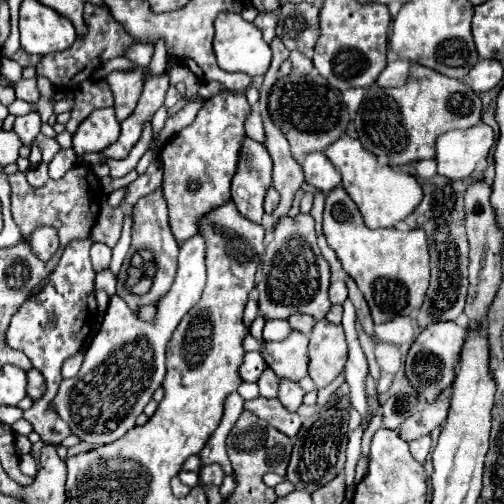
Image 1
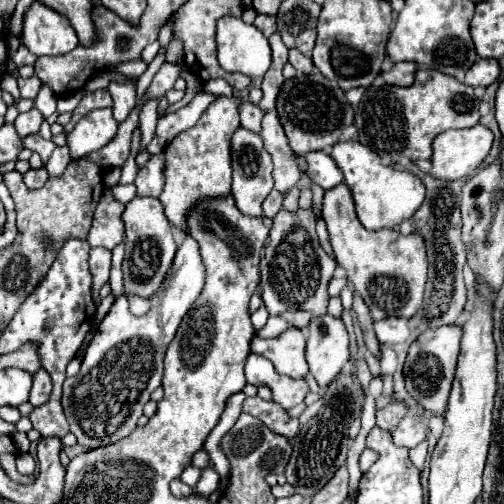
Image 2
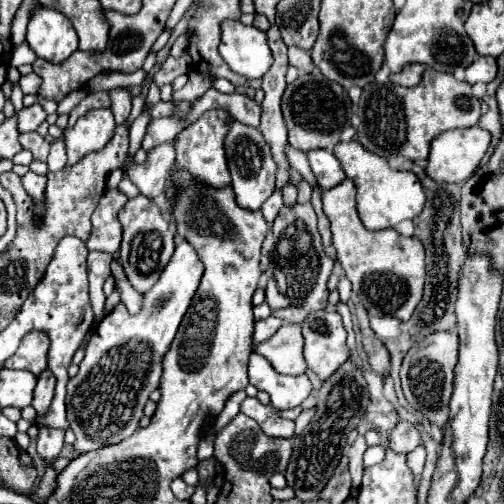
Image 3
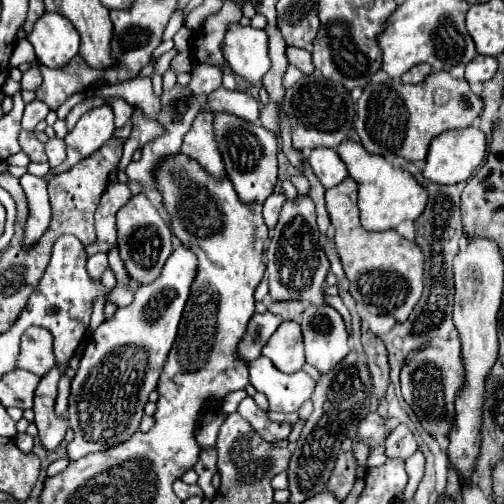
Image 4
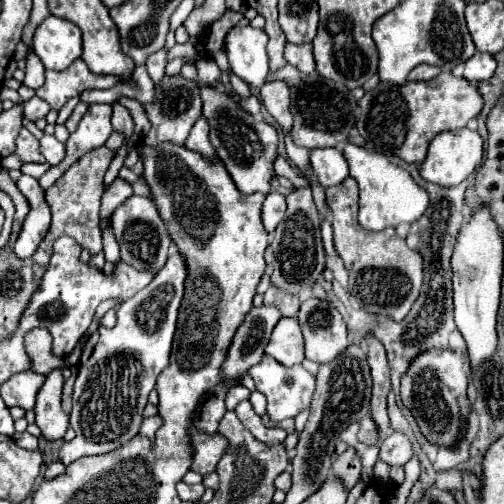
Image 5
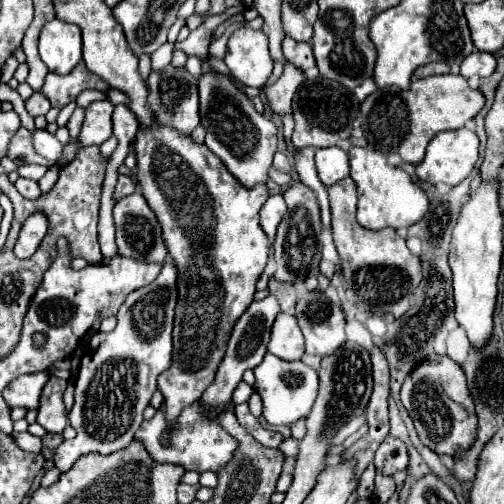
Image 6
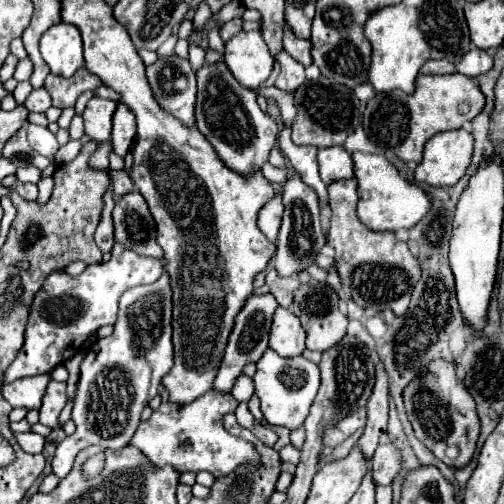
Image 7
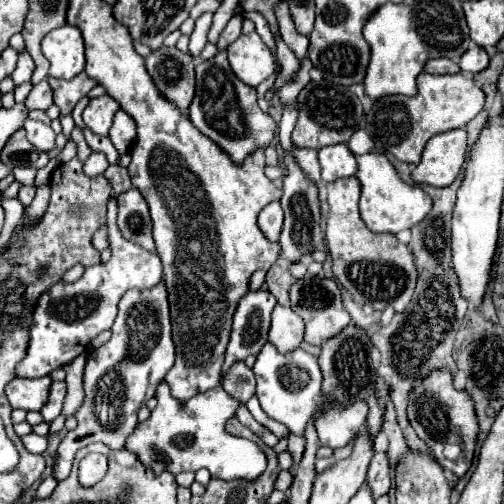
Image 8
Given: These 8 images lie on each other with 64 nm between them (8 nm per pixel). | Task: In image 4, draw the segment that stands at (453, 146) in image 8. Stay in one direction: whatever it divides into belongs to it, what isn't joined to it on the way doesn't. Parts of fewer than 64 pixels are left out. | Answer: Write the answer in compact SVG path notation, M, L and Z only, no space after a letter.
M462 128L462 130L446 130L432 138L428 158L426 158L426 168L424 168L424 178L436 184L458 184L466 182L472 172L478 168L478 164L484 160L486 154L486 134L480 128Z

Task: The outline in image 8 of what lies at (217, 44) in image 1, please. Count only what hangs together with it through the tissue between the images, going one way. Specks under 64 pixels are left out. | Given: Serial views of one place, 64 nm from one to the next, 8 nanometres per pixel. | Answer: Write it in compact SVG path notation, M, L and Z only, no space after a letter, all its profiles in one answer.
M256 32L242 34L226 52L232 72L248 86L258 86L276 70L272 52Z

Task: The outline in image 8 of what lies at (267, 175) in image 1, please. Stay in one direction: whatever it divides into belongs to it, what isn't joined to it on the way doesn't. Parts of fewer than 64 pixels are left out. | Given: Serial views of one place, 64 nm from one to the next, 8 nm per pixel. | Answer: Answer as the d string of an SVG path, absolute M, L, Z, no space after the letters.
M218 52L212 60L196 66L196 96L190 104L190 120L204 136L214 140L234 164L244 164L256 150L268 148L276 134L276 122L258 108L256 90L234 76L226 52Z

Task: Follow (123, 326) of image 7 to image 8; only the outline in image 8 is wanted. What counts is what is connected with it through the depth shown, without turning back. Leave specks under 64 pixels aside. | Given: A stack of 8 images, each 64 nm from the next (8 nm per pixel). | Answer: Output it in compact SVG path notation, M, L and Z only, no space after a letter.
M164 282L146 290L128 290L118 306L118 316L112 326L112 338L96 348L84 366L84 402L74 414L78 428L68 432L58 446L53 472L58 481L70 474L74 454L92 444L102 442L112 450L120 450L126 438L138 424L138 410L146 404L146 392L152 368L174 364L174 342L170 330L170 306Z

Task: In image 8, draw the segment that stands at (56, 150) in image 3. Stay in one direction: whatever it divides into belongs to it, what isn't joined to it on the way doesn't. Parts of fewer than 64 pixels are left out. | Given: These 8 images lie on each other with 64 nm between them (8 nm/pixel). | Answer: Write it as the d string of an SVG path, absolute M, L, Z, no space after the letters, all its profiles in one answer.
M26 120L24 122L24 130L28 132L28 140L32 142L34 148L38 148L40 152L50 152L56 146L56 134L52 132L52 128L48 124L36 122L36 120Z

